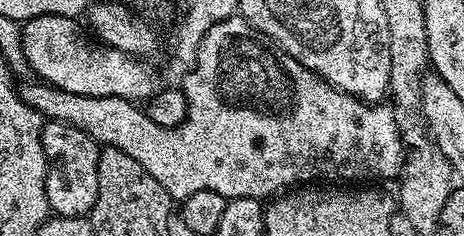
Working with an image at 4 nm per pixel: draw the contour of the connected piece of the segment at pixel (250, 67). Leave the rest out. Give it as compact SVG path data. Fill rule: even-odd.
M233 16L226 20L222 20L218 24L214 24L210 28L210 32L206 32L206 36L200 41L195 63L185 74L188 75L185 76L184 82L182 81L182 89L188 101L188 116L183 122L178 123L176 126L171 126L170 128L162 128L158 124L154 124L148 119L147 113L145 113L137 103L128 102L125 98L115 98L114 96L78 96L74 92L66 92L62 88L52 86L49 82L42 82L39 80L31 80L32 82L21 81L18 89L20 92L20 99L26 104L30 104L30 108L34 108L34 112L41 114L47 121L70 124L74 128L86 132L86 136L90 136L101 147L113 146L122 152L126 152L126 156L138 160L138 164L142 164L142 168L146 168L146 172L150 172L150 176L154 176L154 180L158 180L158 184L162 184L162 188L166 188L166 192L174 200L189 198L190 196L194 196L194 192L198 192L199 190L218 192L222 197L229 200L233 198L258 198L261 200L268 200L285 188L292 188L297 184L315 183L312 182L315 178L372 177L392 178L392 180L396 180L399 179L404 169L406 147L402 137L401 127L396 127L397 111L393 109L391 105L369 104L360 101L359 98L336 90L329 82L322 80L314 72L310 72L302 64L298 64L298 60L294 60L288 54L285 54L283 50L279 48L273 49L273 47L261 37L258 31L242 17Z

